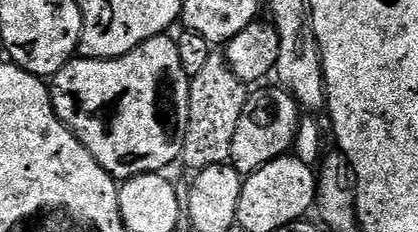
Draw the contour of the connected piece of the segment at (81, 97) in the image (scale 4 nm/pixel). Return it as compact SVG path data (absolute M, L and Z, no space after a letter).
M162 34L143 42L135 50L110 60L74 58L51 77L53 109L75 134L79 143L91 153L118 181L132 176L152 176L164 173L182 159L184 138L188 126L188 97L190 76L183 70L179 46L172 35Z

